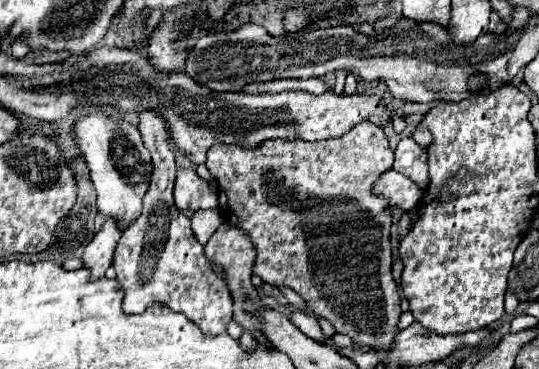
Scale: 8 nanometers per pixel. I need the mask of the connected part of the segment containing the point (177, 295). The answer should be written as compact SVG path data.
M155 113L139 115L139 131L145 147L151 151L153 175L149 191L143 199L143 213L123 233L113 255L113 267L117 281L125 289L123 309L143 309L143 303L161 303L169 309L183 313L205 335L227 333L227 325L233 317L231 293L221 277L207 263L203 245L195 239L191 219L175 209L173 183L175 183L175 153L171 151L167 127Z

